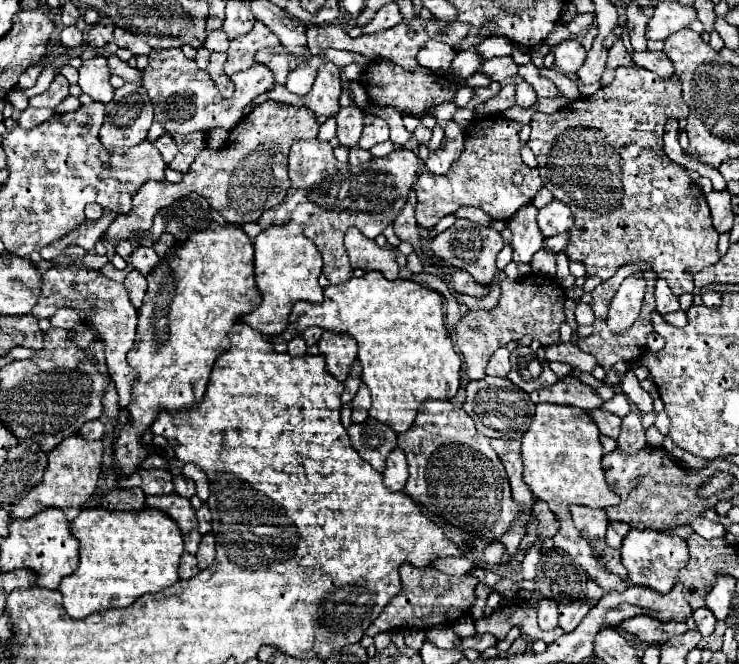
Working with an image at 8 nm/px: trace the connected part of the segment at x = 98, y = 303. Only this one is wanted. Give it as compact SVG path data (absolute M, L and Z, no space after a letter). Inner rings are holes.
M58 264L42 274L42 296L32 308L32 314L38 320L50 318L58 308L64 306L76 308L82 320L98 328L98 338L106 342L106 366L118 390L118 404L120 408L126 408L126 404L130 402L130 384L134 382L134 372L130 372L126 354L134 346L136 334L136 308L130 304L128 290L124 288L124 284L112 282L102 276L98 270L90 270L86 266Z

